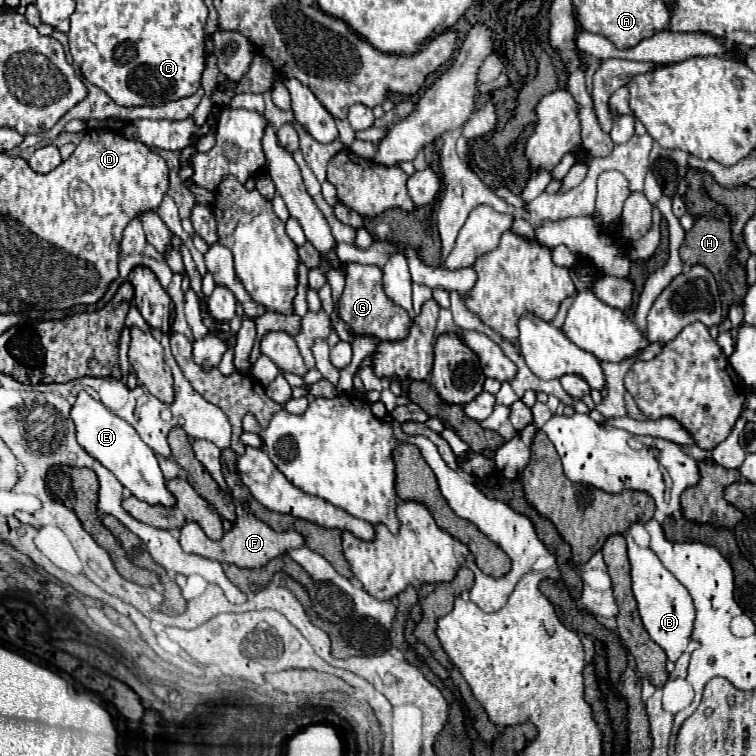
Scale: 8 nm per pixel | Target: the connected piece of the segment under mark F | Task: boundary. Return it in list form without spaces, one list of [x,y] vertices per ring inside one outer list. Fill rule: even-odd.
[[[237,504],[235,508],[236,520],[233,528],[229,532],[225,532],[225,536],[221,540],[211,540],[205,536],[203,528],[197,522],[187,522],[181,528],[181,548],[185,552],[191,554],[199,554],[211,560],[219,560],[219,562],[227,562],[227,564],[235,564],[239,568],[263,568],[269,560],[285,554],[291,548],[301,548],[305,546],[305,540],[299,532],[295,530],[287,530],[287,532],[275,532],[271,530],[265,522],[261,522],[259,518],[255,518],[253,514],[249,514],[241,504]]]

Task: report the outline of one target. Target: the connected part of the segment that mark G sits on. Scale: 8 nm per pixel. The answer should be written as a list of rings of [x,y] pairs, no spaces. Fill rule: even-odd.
[[[347,264],[347,284],[339,298],[339,318],[351,326],[355,336],[375,336],[379,340],[403,340],[409,334],[411,318],[405,308],[391,302],[383,290],[383,272],[377,266]]]

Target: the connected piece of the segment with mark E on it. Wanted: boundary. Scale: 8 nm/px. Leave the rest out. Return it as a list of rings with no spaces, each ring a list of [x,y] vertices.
[[[85,390],[79,392],[79,396],[71,408],[71,418],[77,426],[77,442],[95,460],[99,460],[105,468],[109,468],[117,476],[117,480],[127,490],[131,490],[133,496],[137,496],[139,500],[145,500],[149,504],[175,506],[175,496],[165,488],[165,478],[159,468],[155,452],[141,440],[141,436],[129,422],[115,416],[99,400],[93,400]]]

